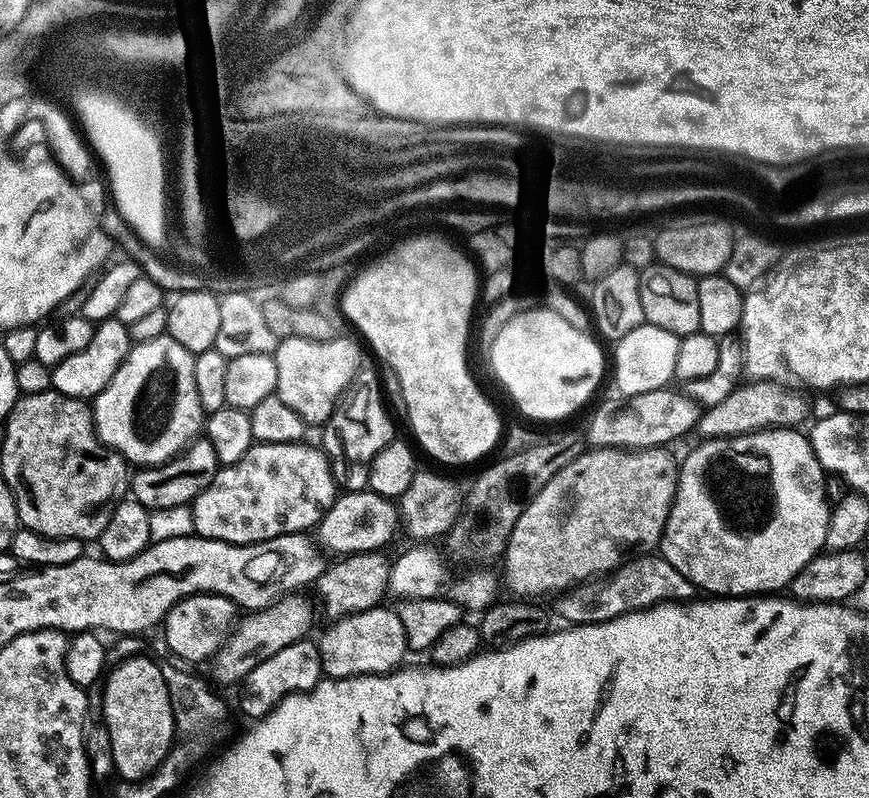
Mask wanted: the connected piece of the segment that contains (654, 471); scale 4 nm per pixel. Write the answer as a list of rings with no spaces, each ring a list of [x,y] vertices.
[[[596,446],[593,447],[593,452],[584,452],[581,454],[581,456],[576,456],[573,458],[572,461],[569,462],[569,464],[561,463],[559,467],[556,469],[556,473],[554,474],[554,478],[550,478],[550,482],[546,482],[546,486],[542,486],[542,490],[538,490],[538,494],[532,499],[529,504],[527,504],[526,507],[522,510],[522,518],[518,518],[518,522],[514,526],[514,530],[510,534],[510,538],[508,539],[508,544],[504,548],[504,551],[502,553],[502,561],[504,560],[504,572],[502,571],[503,579],[506,581],[508,579],[508,584],[510,587],[513,588],[515,595],[520,598],[544,598],[540,596],[544,596],[547,594],[547,592],[554,592],[553,594],[559,593],[561,590],[568,590],[571,589],[573,586],[579,585],[581,582],[588,582],[591,581],[593,578],[600,578],[604,575],[603,572],[606,572],[606,574],[611,573],[613,570],[616,570],[620,568],[622,564],[622,558],[620,558],[620,555],[623,554],[624,551],[627,550],[627,548],[636,548],[641,544],[642,549],[648,550],[651,548],[648,548],[651,546],[659,545],[660,539],[662,538],[662,534],[664,533],[664,527],[666,526],[666,518],[670,514],[670,510],[672,509],[672,503],[674,502],[674,498],[676,497],[676,483],[680,480],[680,474],[678,471],[678,460],[675,460],[674,457],[671,456],[670,453],[668,453],[669,449],[667,447],[661,446],[659,448],[638,448],[638,449],[630,449],[630,448],[605,448],[603,446]]]

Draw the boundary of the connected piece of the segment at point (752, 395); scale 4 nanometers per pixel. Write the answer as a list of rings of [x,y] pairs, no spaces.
[[[768,378],[752,380],[738,385],[728,398],[722,402],[705,409],[701,413],[700,421],[697,424],[697,431],[702,432],[706,438],[715,438],[718,436],[744,435],[748,432],[759,432],[762,428],[771,427],[799,427],[810,414],[810,406],[807,400],[800,394],[788,390],[786,387],[774,382]]]

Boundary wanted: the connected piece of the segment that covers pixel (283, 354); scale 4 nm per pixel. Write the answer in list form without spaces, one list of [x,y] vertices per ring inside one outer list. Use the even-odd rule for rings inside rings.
[[[337,334],[333,340],[314,342],[310,338],[286,338],[279,341],[276,357],[275,395],[286,402],[294,414],[304,419],[305,425],[324,424],[336,412],[342,397],[349,391],[356,372],[362,367],[361,345],[346,334]],[[340,395],[341,398],[340,398]]]

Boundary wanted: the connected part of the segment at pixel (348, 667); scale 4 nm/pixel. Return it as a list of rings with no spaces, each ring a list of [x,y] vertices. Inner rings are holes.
[[[384,607],[351,612],[349,616],[333,619],[332,625],[318,636],[325,677],[341,680],[347,676],[378,676],[405,663],[404,652],[409,651],[406,632],[402,630],[402,622],[398,622],[396,611]]]

